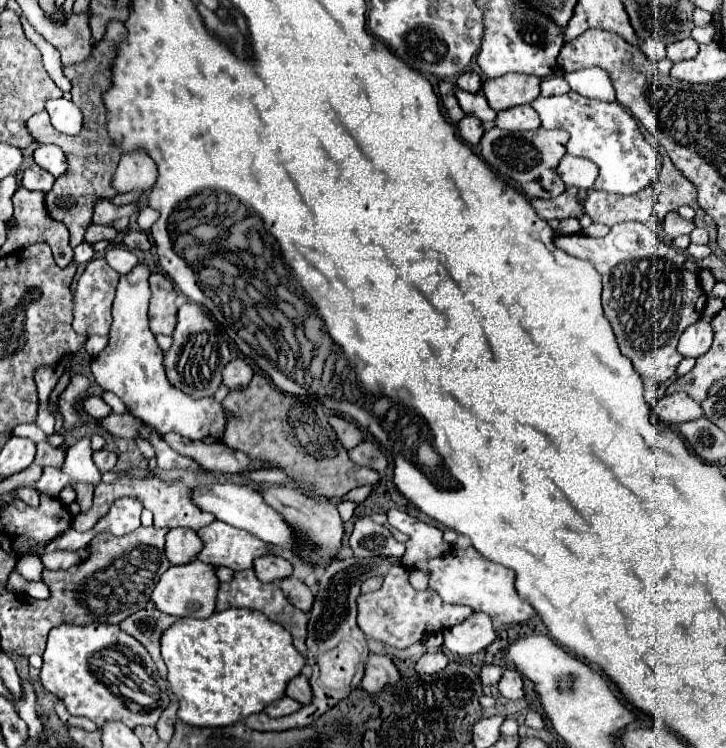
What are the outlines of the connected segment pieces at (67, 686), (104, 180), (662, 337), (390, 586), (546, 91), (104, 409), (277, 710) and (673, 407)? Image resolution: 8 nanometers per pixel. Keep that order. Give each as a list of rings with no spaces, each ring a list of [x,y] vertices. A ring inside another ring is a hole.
[[[91,623],[85,627],[79,625],[59,625],[53,631],[49,631],[49,639],[47,639],[47,649],[43,653],[43,667],[41,667],[41,683],[47,691],[51,691],[53,695],[57,695],[67,711],[71,715],[83,715],[89,717],[97,727],[101,727],[105,721],[121,721],[127,727],[135,729],[137,725],[149,725],[155,727],[155,723],[161,717],[161,707],[147,711],[147,713],[133,713],[129,711],[123,701],[117,699],[117,695],[113,695],[101,681],[95,679],[95,675],[89,669],[89,659],[107,647],[115,647],[115,645],[125,645],[131,651],[135,651],[135,655],[139,655],[145,663],[147,673],[159,681],[161,691],[167,691],[167,685],[163,679],[159,679],[159,673],[155,669],[155,663],[151,659],[151,655],[147,653],[147,649],[135,641],[131,635],[127,635],[125,631],[119,629],[119,625],[105,625],[105,623]]]
[[[109,21],[103,39],[97,45],[93,45],[91,57],[87,61],[75,63],[75,65],[61,65],[65,77],[71,81],[71,99],[83,113],[83,129],[79,135],[67,137],[63,133],[57,133],[49,123],[45,123],[47,121],[45,115],[33,115],[27,121],[27,129],[37,143],[43,141],[43,143],[59,145],[67,155],[69,169],[65,171],[65,175],[57,177],[53,183],[53,189],[45,193],[45,209],[51,213],[55,221],[65,223],[65,227],[71,233],[69,237],[71,247],[77,247],[83,243],[85,229],[91,225],[95,203],[99,199],[109,199],[117,195],[115,189],[111,187],[111,179],[117,169],[117,161],[121,159],[121,153],[117,145],[109,141],[109,135],[105,129],[105,109],[103,109],[101,93],[111,87],[111,63],[117,55],[117,43],[123,37],[125,37],[125,25],[121,21]]]
[[[637,221],[617,223],[605,237],[557,235],[555,245],[597,267],[603,281],[605,317],[615,331],[621,353],[631,359],[635,371],[651,383],[675,377],[675,369],[681,363],[677,341],[701,317],[707,303],[699,275],[685,267],[687,255]]]
[[[401,565],[391,567],[391,571],[385,575],[381,589],[371,591],[371,593],[361,593],[357,599],[357,607],[359,607],[357,623],[359,623],[361,631],[367,637],[371,637],[375,641],[383,641],[397,649],[407,649],[409,645],[419,643],[423,637],[427,637],[435,631],[443,631],[443,629],[449,629],[457,623],[461,623],[463,619],[467,619],[473,613],[473,609],[469,609],[469,607],[449,605],[449,603],[441,601],[441,597],[437,593],[433,593],[433,589],[415,591],[409,583],[407,569]]]
[[[549,77],[541,81],[541,95],[563,95],[569,91],[571,87],[563,77]]]
[[[97,395],[83,397],[83,399],[81,399],[81,409],[83,409],[89,417],[93,417],[93,419],[103,419],[103,417],[107,417],[107,415],[111,413],[109,405],[107,405],[101,397],[97,397]]]
[[[281,697],[281,699],[277,699],[275,703],[267,705],[267,709],[265,709],[263,713],[267,713],[269,717],[285,717],[285,715],[295,713],[297,709],[301,709],[301,703],[297,703],[297,701],[291,699],[291,697]]]
[[[673,393],[673,395],[665,395],[663,399],[659,399],[653,413],[665,425],[681,425],[685,421],[693,421],[701,417],[703,409],[687,393]]]

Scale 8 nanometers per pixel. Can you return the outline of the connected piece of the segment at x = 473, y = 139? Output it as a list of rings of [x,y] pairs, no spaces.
[[[465,115],[465,117],[457,123],[457,127],[459,127],[459,135],[461,135],[463,141],[467,141],[469,145],[477,145],[479,139],[483,137],[483,123],[481,123],[477,117],[473,117],[473,115]]]

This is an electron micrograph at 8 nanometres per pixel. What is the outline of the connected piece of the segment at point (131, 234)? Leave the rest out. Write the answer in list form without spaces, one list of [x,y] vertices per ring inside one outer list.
[[[127,231],[127,235],[123,237],[123,243],[129,249],[141,249],[141,251],[147,251],[151,247],[149,237],[143,231]]]

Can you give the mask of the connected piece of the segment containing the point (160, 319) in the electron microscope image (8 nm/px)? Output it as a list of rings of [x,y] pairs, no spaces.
[[[155,273],[149,277],[151,287],[151,303],[149,303],[149,327],[153,333],[171,335],[177,323],[177,291],[173,283],[161,275]]]

